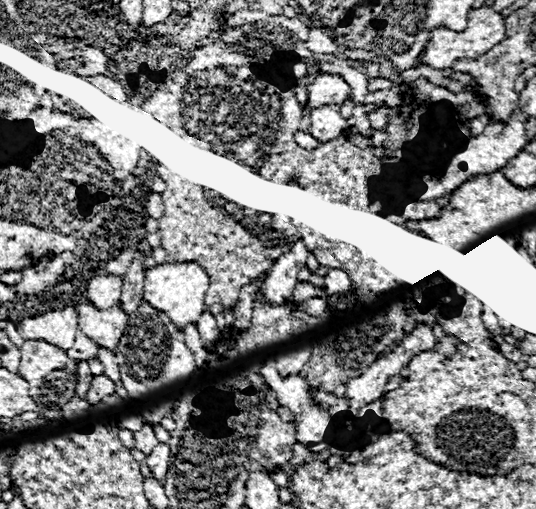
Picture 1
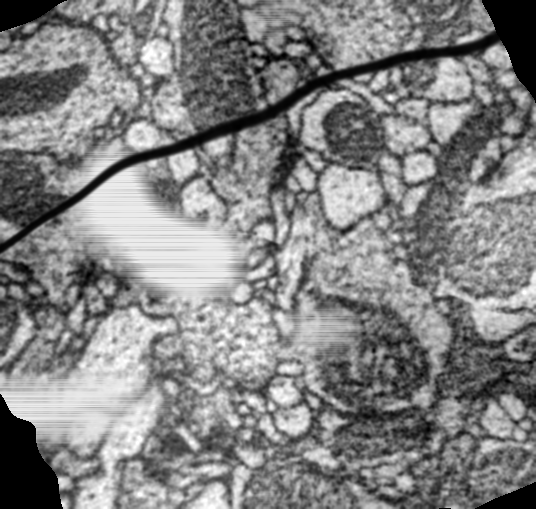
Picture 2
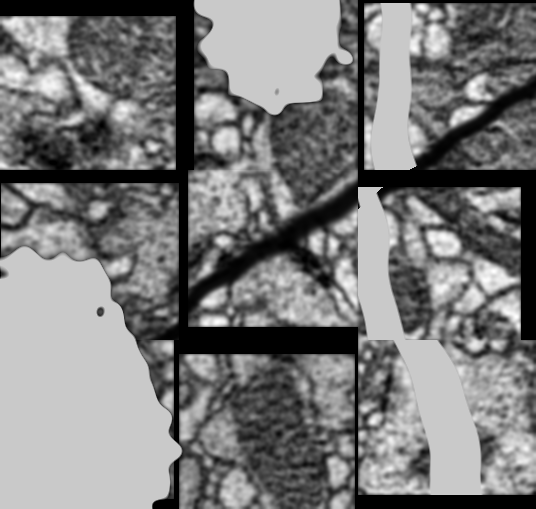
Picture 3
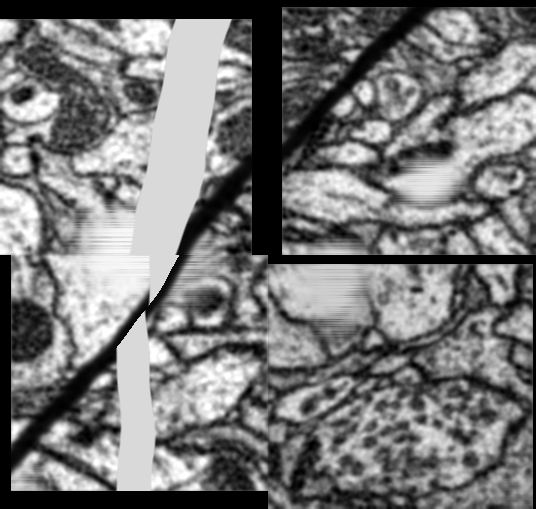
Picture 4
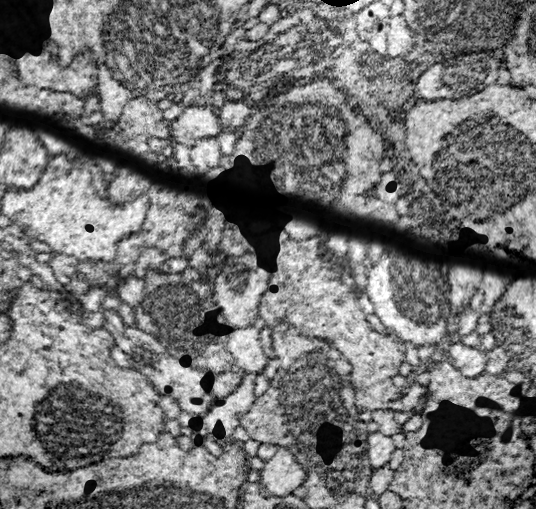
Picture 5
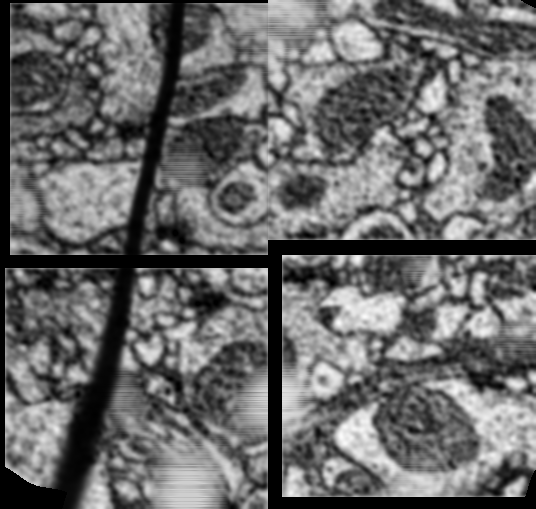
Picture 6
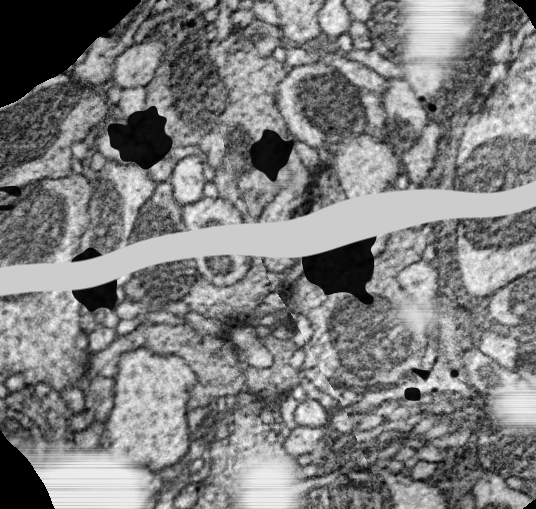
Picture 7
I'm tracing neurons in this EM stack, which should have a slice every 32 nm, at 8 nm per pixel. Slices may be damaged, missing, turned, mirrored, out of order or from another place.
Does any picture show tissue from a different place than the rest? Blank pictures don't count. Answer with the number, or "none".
4

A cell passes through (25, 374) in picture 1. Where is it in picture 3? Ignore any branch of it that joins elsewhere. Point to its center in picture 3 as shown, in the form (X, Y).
(509, 320)

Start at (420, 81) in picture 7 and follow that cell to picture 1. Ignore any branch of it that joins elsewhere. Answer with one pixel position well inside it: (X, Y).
(59, 328)

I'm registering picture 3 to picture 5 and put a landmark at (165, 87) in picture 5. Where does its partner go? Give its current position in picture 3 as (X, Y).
(151, 87)

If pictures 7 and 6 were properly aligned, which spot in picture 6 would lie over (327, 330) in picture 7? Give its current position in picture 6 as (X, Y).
(224, 348)

